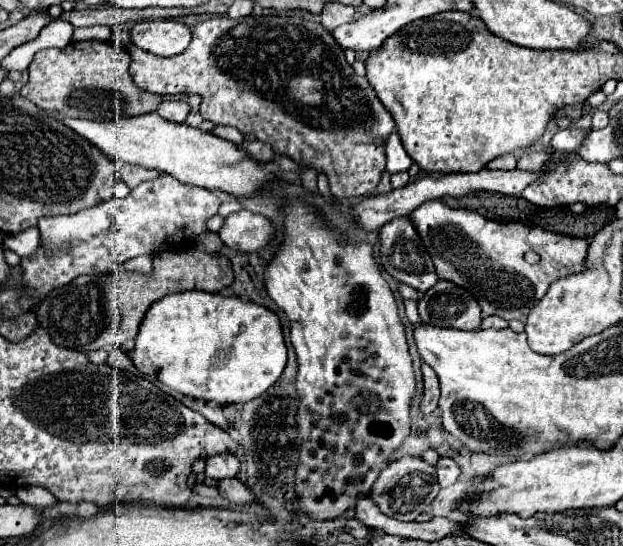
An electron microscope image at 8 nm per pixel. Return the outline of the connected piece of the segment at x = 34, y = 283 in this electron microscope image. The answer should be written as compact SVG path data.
M163 174L163 178L139 184L125 198L113 198L109 202L101 202L101 204L87 208L83 212L77 212L73 216L41 218L41 222L39 222L41 246L37 248L33 258L23 258L23 262L21 262L27 294L41 296L47 290L51 290L55 286L63 286L81 274L109 272L109 268L119 266L133 256L153 254L161 246L163 240L189 240L191 236L205 232L205 220L209 216L217 214L219 206L221 206L221 198L215 196L211 190L205 190L195 184L185 184L169 174Z

